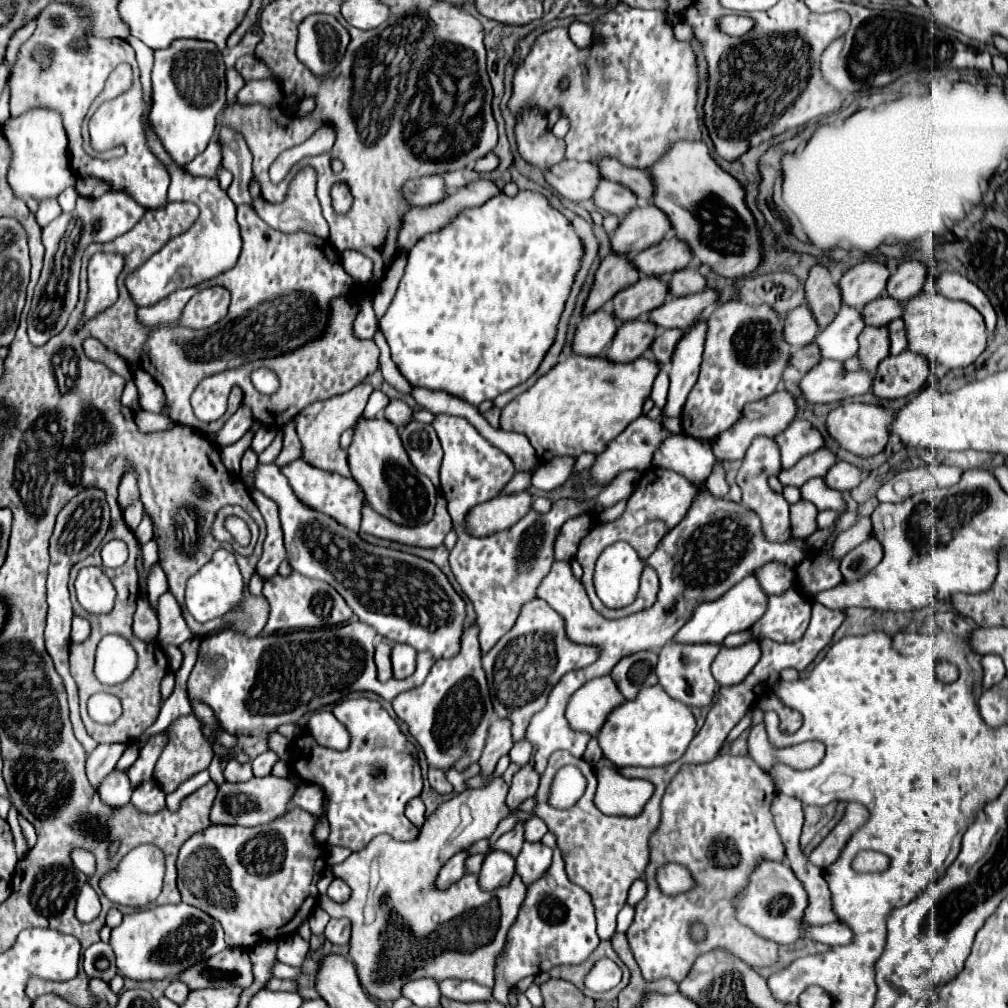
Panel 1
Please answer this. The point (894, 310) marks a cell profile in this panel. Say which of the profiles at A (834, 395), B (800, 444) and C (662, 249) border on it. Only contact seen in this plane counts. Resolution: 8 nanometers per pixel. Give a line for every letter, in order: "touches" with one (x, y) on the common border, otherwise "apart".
A: apart
B: apart
C: apart

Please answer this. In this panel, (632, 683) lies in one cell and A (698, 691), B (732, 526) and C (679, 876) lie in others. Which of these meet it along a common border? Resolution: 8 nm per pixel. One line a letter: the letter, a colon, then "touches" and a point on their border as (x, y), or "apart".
A: touches (655, 667)
B: touches (630, 654)
C: apart

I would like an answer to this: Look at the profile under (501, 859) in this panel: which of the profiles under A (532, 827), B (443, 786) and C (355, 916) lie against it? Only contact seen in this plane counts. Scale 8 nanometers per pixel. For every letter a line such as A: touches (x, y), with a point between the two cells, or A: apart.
A: apart
B: apart
C: touches (493, 889)

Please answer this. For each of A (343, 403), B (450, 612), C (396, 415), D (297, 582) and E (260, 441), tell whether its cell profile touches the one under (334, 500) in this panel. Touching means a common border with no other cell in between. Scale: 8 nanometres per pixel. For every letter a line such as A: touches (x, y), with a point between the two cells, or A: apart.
A: touches (323, 468)
B: touches (313, 508)
C: apart
D: apart
E: apart

